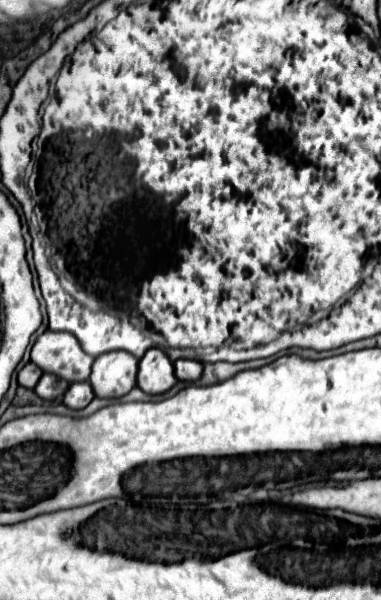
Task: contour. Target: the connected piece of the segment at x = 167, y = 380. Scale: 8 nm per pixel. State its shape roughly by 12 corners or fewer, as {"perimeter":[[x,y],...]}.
{"perimeter":[[150,348],[138,364],[138,388],[162,394],[176,382],[172,360]]}

